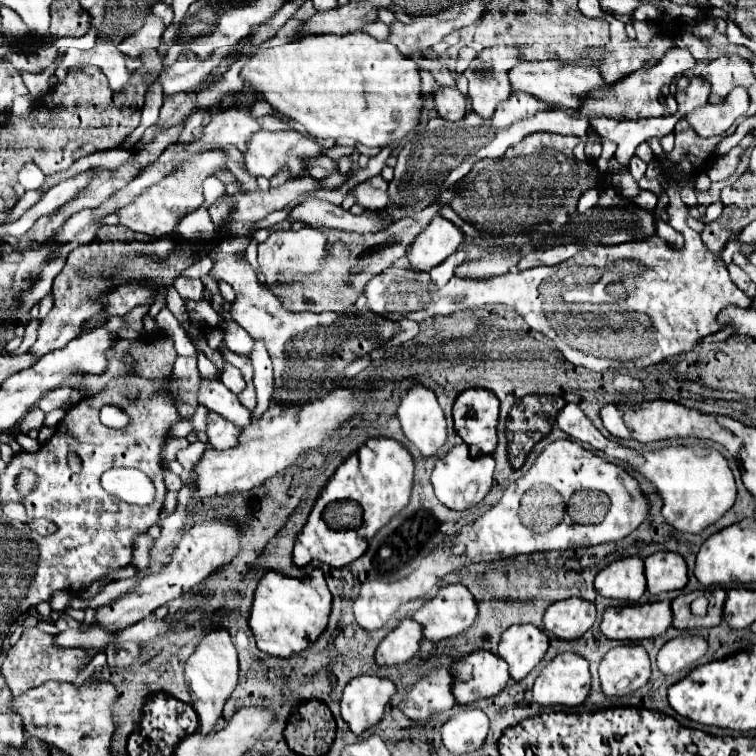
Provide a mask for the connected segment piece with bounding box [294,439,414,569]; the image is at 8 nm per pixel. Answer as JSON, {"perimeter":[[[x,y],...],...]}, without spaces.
{"perimeter":[[[368,439],[368,443],[362,445],[362,449],[358,449],[358,453],[350,455],[336,469],[336,473],[330,477],[324,491],[320,493],[318,501],[314,503],[314,509],[308,517],[308,523],[304,525],[300,535],[296,537],[294,563],[298,567],[304,567],[310,561],[322,561],[330,567],[340,569],[340,567],[350,565],[354,559],[360,559],[366,553],[366,547],[368,547],[372,535],[378,533],[410,501],[410,491],[412,491],[412,483],[414,483],[412,477],[414,477],[412,457],[398,441],[394,441],[394,439]]]}

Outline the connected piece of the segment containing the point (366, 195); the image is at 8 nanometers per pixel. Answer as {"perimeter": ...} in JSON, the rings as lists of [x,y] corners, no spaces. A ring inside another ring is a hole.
{"perimeter":[[[382,175],[366,179],[364,183],[354,185],[348,189],[348,195],[356,199],[358,205],[364,209],[378,209],[386,205],[386,179]]]}

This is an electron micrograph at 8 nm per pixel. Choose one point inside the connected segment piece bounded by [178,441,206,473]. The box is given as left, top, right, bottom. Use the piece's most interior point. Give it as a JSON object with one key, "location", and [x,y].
{"location":[187,457]}

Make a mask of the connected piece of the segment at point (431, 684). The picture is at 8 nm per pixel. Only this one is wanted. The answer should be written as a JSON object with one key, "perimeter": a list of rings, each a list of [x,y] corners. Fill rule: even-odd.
{"perimeter":[[[436,667],[422,677],[400,703],[400,711],[414,721],[426,721],[430,715],[450,711],[456,705],[452,695],[452,675],[446,667]]]}

